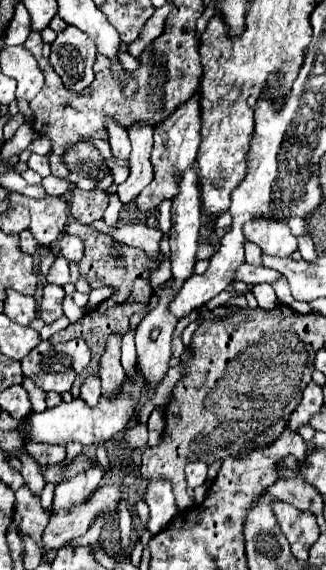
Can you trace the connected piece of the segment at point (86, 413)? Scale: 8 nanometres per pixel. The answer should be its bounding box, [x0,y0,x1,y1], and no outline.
[20,364,146,446]

